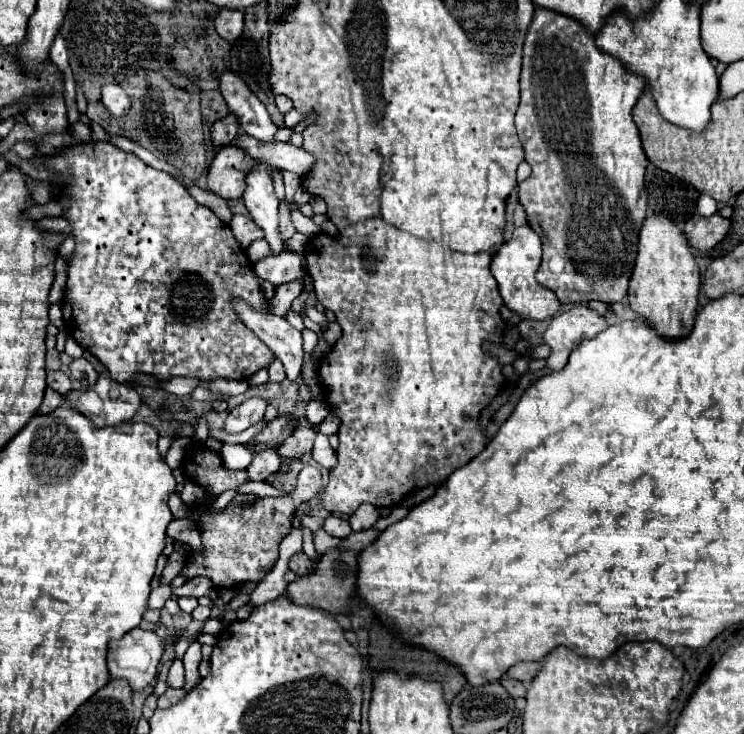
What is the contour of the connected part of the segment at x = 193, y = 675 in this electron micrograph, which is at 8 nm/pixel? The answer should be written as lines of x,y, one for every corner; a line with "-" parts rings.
193,641
189,645
189,649
183,655
183,663
185,663
185,691
191,691
197,683
199,683
199,663
201,663
201,645
197,641

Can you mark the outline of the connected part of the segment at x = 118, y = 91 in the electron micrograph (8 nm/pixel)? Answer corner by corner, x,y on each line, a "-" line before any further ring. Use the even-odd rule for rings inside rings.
109,83
109,85
103,87
103,91
101,91
101,101
103,101
103,105
107,107
107,111
109,111
111,115
115,115
115,117
127,115
129,107
131,107
131,101
129,101
127,93
121,89
121,85
113,85
113,83

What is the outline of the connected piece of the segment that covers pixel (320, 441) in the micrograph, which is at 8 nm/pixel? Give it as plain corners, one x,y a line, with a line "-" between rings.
317,431
317,437
315,437
315,445
313,445
311,455
325,469
333,469
337,465
337,453
331,449
327,437
321,431

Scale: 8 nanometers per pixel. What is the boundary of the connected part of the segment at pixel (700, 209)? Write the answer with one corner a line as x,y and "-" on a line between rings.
701,195
697,201
697,213
701,215
713,215
717,211
717,201
711,195

